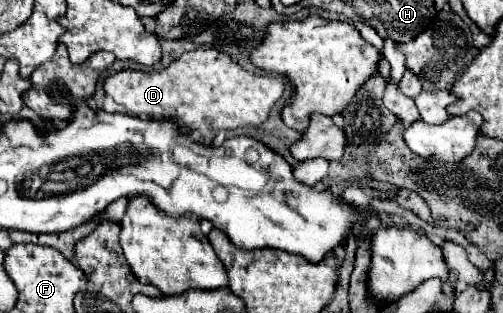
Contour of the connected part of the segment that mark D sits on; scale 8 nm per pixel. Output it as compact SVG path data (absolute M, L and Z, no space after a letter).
M214 48L184 52L162 70L120 70L104 80L104 92L138 118L174 118L184 128L208 132L208 128L260 126L274 102L284 92L280 76L260 76L240 68L228 54Z

